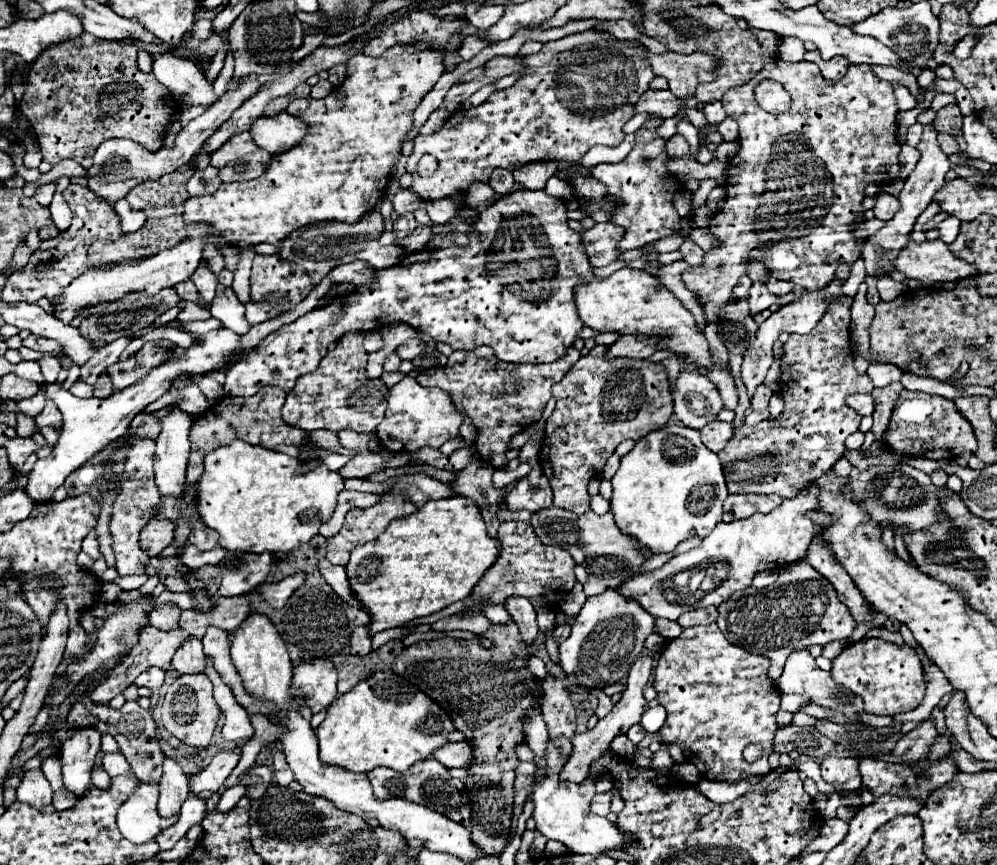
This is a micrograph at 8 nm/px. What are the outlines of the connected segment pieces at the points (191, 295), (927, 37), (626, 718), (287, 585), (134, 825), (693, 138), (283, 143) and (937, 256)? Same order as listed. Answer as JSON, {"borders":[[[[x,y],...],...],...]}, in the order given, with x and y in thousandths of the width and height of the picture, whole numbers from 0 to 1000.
{"borders":[[[[187,324],[187,326],[183,326],[183,328],[175,331],[175,333],[177,333],[177,338],[179,338],[179,342],[183,347],[189,347],[189,349],[195,349],[195,351],[203,354],[203,345],[199,345],[199,335],[197,335],[193,324]]],[[[921,2],[921,5],[915,5],[913,9],[883,12],[881,16],[871,18],[867,25],[861,25],[859,30],[855,30],[855,35],[859,39],[867,39],[883,46],[887,53],[897,58],[905,69],[921,79],[927,79],[931,74],[931,69],[937,62],[937,55],[941,53],[941,42],[943,42],[941,21],[935,16],[931,2]]],[[[642,758],[642,761],[636,765],[636,770],[632,772],[628,798],[626,798],[624,807],[618,812],[618,816],[612,821],[612,825],[606,828],[606,830],[602,830],[600,837],[598,837],[594,844],[586,846],[586,849],[578,849],[578,851],[574,853],[576,869],[574,869],[574,874],[570,876],[568,886],[564,888],[564,897],[562,897],[562,902],[584,904],[584,902],[590,897],[588,892],[590,892],[594,879],[598,879],[598,876],[604,872],[604,867],[608,867],[608,865],[612,862],[614,853],[616,853],[618,849],[628,846],[632,839],[636,839],[636,837],[642,835],[642,830],[644,830],[646,821],[648,821],[648,814],[650,814],[644,800],[646,800],[646,793],[650,791],[650,786],[652,786],[652,779],[654,779],[654,758]]],[[[295,664],[295,666],[287,666],[281,673],[267,673],[259,680],[259,689],[263,689],[271,701],[275,703],[283,703],[287,698],[287,694],[295,687],[295,682],[299,677],[303,677],[303,673],[307,671],[307,664]]],[[[138,902],[134,918],[122,927],[118,936],[118,957],[134,976],[152,971],[158,962],[177,950],[177,946],[160,946],[156,936],[158,906]]],[[[684,138],[678,146],[678,153],[684,155],[690,166],[692,166],[692,180],[696,183],[698,176],[700,176],[700,166],[702,166],[702,157],[700,157],[700,148],[696,148],[689,138]]],[[[281,129],[273,136],[261,134],[251,148],[251,155],[259,169],[269,173],[271,178],[279,178],[299,166],[307,157],[307,150],[309,146],[303,141],[303,136]]],[[[913,277],[897,298],[897,310],[911,324],[925,326],[929,333],[939,326],[957,326],[979,317],[979,310],[957,298],[945,277],[929,277],[925,282]]]]}

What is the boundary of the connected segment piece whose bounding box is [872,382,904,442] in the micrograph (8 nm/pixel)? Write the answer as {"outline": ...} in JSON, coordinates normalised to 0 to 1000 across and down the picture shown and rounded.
{"outline":[[[895,442],[889,449],[879,449],[875,453],[879,472],[877,472],[877,492],[875,492],[875,502],[881,511],[885,511],[885,502],[889,502],[891,497],[891,483],[897,474],[897,465],[901,462],[901,455],[907,451],[907,446],[903,442]]]}

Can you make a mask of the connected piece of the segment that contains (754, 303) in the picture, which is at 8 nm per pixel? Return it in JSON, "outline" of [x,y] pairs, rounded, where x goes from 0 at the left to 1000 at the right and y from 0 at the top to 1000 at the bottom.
{"outline":[[[760,324],[755,327],[752,339],[749,345],[750,353],[752,355],[752,363],[761,362],[767,357],[770,357],[774,351],[778,349],[778,342],[770,338],[765,324]]]}

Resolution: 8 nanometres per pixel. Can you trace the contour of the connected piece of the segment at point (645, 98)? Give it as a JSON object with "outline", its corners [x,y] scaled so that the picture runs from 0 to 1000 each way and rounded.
{"outline":[[[648,104],[642,116],[638,118],[638,129],[650,129],[650,132],[662,132],[664,136],[674,136],[682,127],[680,113],[672,109],[672,104]]]}

